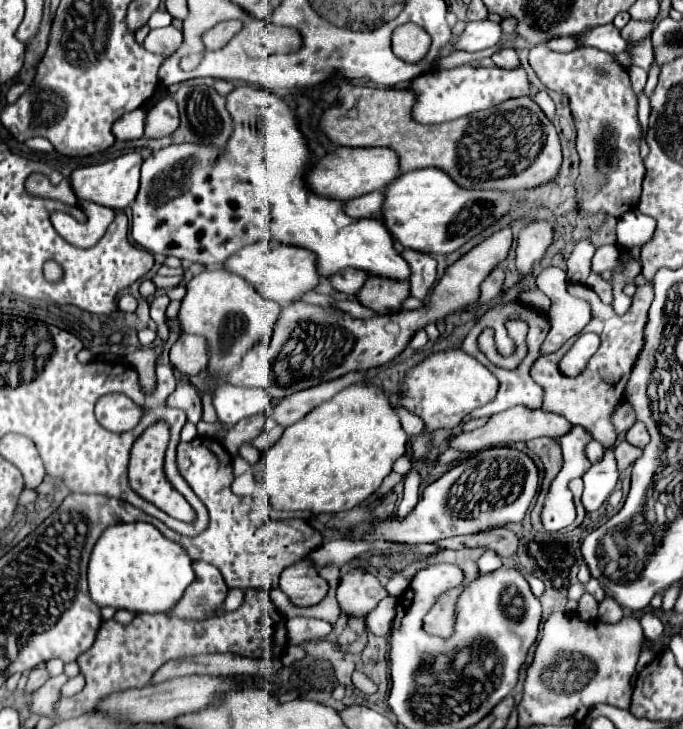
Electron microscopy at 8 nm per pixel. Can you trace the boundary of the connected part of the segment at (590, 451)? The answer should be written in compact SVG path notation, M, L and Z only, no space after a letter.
M593 440L593 442L589 442L589 446L587 446L587 458L595 464L595 462L599 462L601 458L603 458L603 452L605 452L605 448L603 448L603 444L599 444L597 440Z

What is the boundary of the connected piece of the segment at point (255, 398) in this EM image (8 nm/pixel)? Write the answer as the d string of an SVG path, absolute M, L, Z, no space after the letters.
M219 384L213 392L213 406L223 424L233 426L243 418L271 410L271 398L261 388L239 388Z

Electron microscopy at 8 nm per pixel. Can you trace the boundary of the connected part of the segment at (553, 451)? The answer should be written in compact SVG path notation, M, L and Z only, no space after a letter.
M537 438L529 440L527 448L541 460L543 464L543 490L549 488L551 480L559 474L563 466L563 454L555 438Z

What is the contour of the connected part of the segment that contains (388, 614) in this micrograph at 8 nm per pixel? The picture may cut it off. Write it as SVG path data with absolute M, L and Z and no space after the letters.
M385 598L379 602L379 606L367 616L365 624L367 630L379 638L387 638L391 632L391 620L395 618L395 598Z

